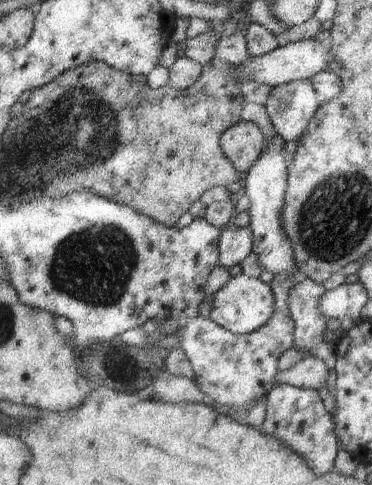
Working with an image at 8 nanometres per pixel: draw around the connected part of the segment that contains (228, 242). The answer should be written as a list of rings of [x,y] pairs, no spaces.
[[[230,224],[223,228],[219,243],[220,264],[228,269],[235,264],[241,264],[254,252],[252,228],[247,225],[242,228]]]

